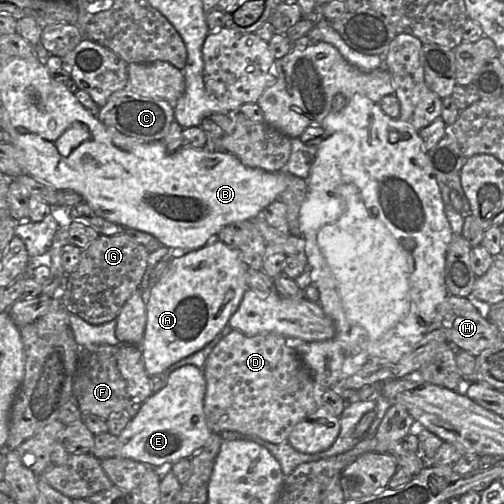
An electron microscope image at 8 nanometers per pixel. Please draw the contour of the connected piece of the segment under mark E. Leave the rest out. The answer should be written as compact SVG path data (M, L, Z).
M186 365L174 370L169 374L166 385L142 403L139 412L118 436L119 447L117 457L114 458L127 458L155 468L169 467L181 459L190 459L207 444L213 434L208 428L204 413L205 394L206 379L202 369Z

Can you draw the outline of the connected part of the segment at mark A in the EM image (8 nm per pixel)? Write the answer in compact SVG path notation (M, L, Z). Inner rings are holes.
M219 239L211 245L172 257L160 280L151 288L146 304L147 322L144 338L139 345L144 356L147 374L152 377L167 371L173 364L200 351L228 324L249 289L246 273L249 266L239 252Z

